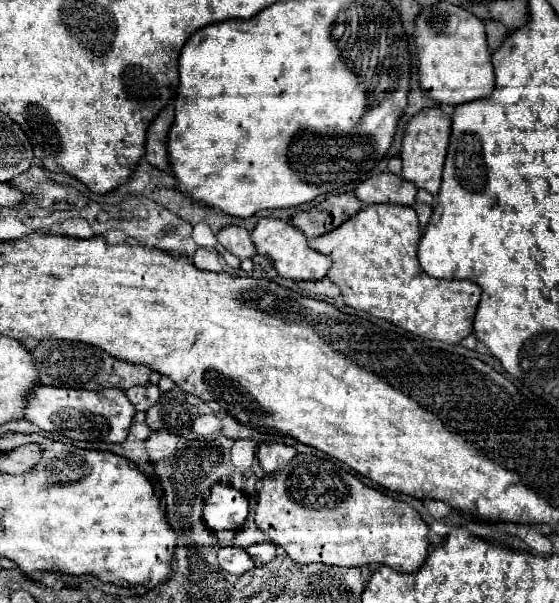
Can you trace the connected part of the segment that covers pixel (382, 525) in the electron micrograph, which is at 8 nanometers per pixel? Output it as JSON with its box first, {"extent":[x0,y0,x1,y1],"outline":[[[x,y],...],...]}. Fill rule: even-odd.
{"extent":[256,453,430,573],"outline":[[[316,453],[296,455],[296,459],[292,459],[284,471],[262,479],[262,489],[258,491],[256,525],[268,535],[270,543],[282,547],[296,563],[326,563],[338,567],[362,567],[376,563],[388,565],[398,573],[414,573],[424,565],[430,551],[428,525],[418,511],[404,501],[392,499],[378,489],[364,485],[352,473],[340,469],[334,459]]]}

